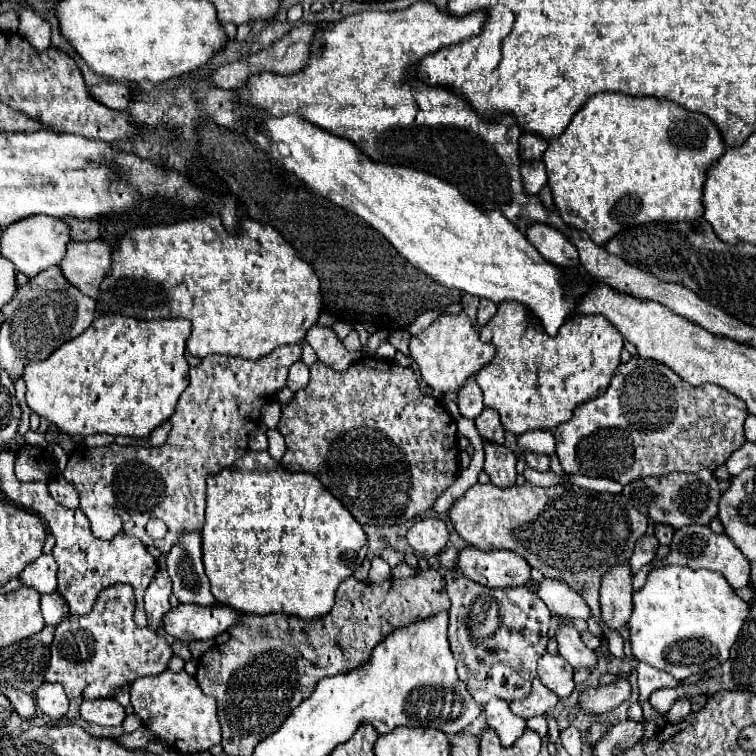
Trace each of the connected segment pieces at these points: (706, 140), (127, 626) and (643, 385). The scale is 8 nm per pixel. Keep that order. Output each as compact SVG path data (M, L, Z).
M600 92L592 98L588 98L588 102L584 102L584 106L572 116L572 122L566 126L564 134L560 134L558 138L548 142L548 148L542 156L542 162L546 166L548 186L552 190L554 204L560 212L560 218L564 220L564 224L572 226L576 230L584 230L596 244L604 246L610 238L616 236L616 232L620 232L628 226L634 226L634 224L646 224L646 222L656 222L656 220L698 220L704 214L704 210L702 210L704 206L702 206L700 196L702 196L702 186L706 180L706 168L710 164L714 164L724 152L726 152L726 144L722 142L720 132L704 114L684 110L672 102L658 100L658 98L628 98L624 94Z
M116 584L98 596L94 608L86 616L66 616L56 626L50 648L50 666L46 682L64 686L72 700L114 698L120 686L134 682L138 676L156 676L168 668L172 658L170 644L150 628L138 628L134 618L134 592L128 584Z
M640 356L620 364L604 396L580 404L572 418L554 430L556 456L568 474L602 476L628 484L644 476L660 476L670 472L698 472L702 468L716 470L734 450L744 446L744 420L748 416L746 404L716 384L690 386L668 366Z

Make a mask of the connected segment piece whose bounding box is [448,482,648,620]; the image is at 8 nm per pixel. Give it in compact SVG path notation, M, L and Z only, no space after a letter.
M492 482L488 484L474 484L470 490L464 492L448 510L448 516L454 524L454 530L474 548L478 550L512 550L526 558L530 566L536 572L542 572L542 576L548 578L560 578L568 582L572 590L576 590L584 602L592 608L594 620L600 614L600 602L598 602L598 588L600 578L606 574L612 566L626 562L632 552L634 544L640 536L644 536L648 518L640 514L622 494L594 494L584 488L576 486L550 486L540 488L532 484L524 486L510 486L510 488L498 488Z

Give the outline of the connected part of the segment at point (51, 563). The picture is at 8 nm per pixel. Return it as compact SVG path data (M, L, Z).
M42 554L22 570L20 580L26 586L36 588L40 594L50 594L56 590L56 570L58 566L52 554Z

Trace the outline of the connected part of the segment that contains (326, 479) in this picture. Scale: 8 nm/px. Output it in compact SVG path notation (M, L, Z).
M364 356L344 372L336 372L336 370L324 366L322 362L312 364L310 366L310 382L308 382L308 386L304 390L294 392L294 398L282 410L282 416L280 416L280 422L278 422L278 432L286 440L286 452L284 452L282 460L280 460L280 464L290 472L308 472L308 474L316 476L322 482L322 486L334 498L338 498L350 510L350 514L356 518L356 522L360 522L362 526L364 524L374 524L374 526L406 524L412 518L422 516L426 510L432 508L436 498L458 476L458 452L460 452L460 448L456 446L456 422L450 418L450 414L446 414L444 406L436 398L432 398L432 396L428 396L428 394L424 394L420 390L416 374L412 372L412 368L404 368L404 366L396 364L394 360L382 360L382 358L376 358L376 356Z

